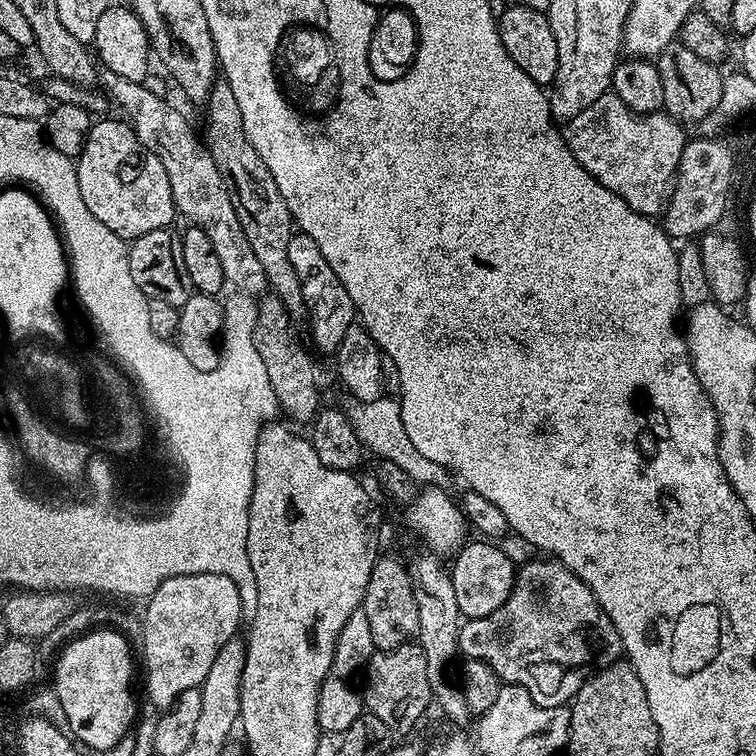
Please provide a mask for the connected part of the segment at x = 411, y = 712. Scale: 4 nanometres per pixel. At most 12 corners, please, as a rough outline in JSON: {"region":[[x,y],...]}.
{"region":[[416,642],[372,653],[362,699],[393,730],[433,703]]}

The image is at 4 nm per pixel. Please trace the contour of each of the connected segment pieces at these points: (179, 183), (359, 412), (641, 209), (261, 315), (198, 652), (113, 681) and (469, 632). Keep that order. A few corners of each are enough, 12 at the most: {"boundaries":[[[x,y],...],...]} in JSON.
{"boundaries":[[[147,83],[98,84],[162,162],[177,213],[210,238],[225,281],[266,274],[197,129]],[[397,399],[346,410],[360,442],[421,485],[448,478],[407,437]],[[609,90],[567,121],[580,165],[630,210],[668,207],[686,143]],[[261,295],[252,332],[258,358],[289,421],[322,408],[316,364],[292,316]],[[222,574],[147,597],[144,688],[163,710],[199,688],[242,624]],[[108,626],[69,640],[54,687],[83,747],[133,731],[132,655]],[[559,560],[519,565],[510,598],[465,619],[461,657],[538,705],[624,643]]]}

